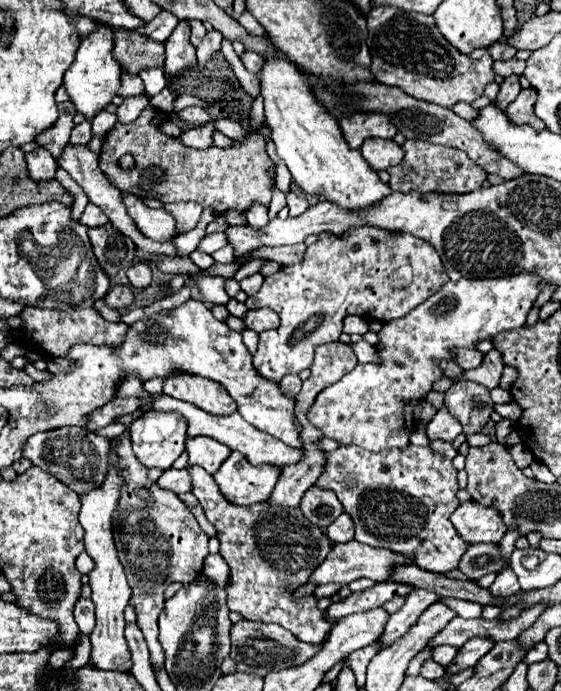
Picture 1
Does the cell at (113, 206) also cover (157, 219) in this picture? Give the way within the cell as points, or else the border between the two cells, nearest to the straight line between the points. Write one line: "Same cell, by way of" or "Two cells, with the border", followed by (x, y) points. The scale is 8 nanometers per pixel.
Two cells, with the border (122, 193), (123, 202), (131, 218), (135, 221), (136, 227), (147, 238), (157, 242), (173, 241)

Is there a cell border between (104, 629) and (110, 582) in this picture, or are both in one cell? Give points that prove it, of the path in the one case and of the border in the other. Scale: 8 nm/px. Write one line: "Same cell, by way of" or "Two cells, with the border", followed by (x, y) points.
Same cell, by way of (104, 605)

